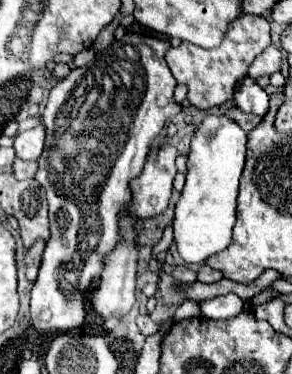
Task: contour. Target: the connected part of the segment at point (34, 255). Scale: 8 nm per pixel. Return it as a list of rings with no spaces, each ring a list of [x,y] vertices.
[[[36,240],[36,244],[32,248],[28,248],[28,252],[26,252],[26,266],[28,266],[26,276],[28,276],[28,280],[36,280],[36,276],[38,276],[44,246],[46,246],[44,240]]]

